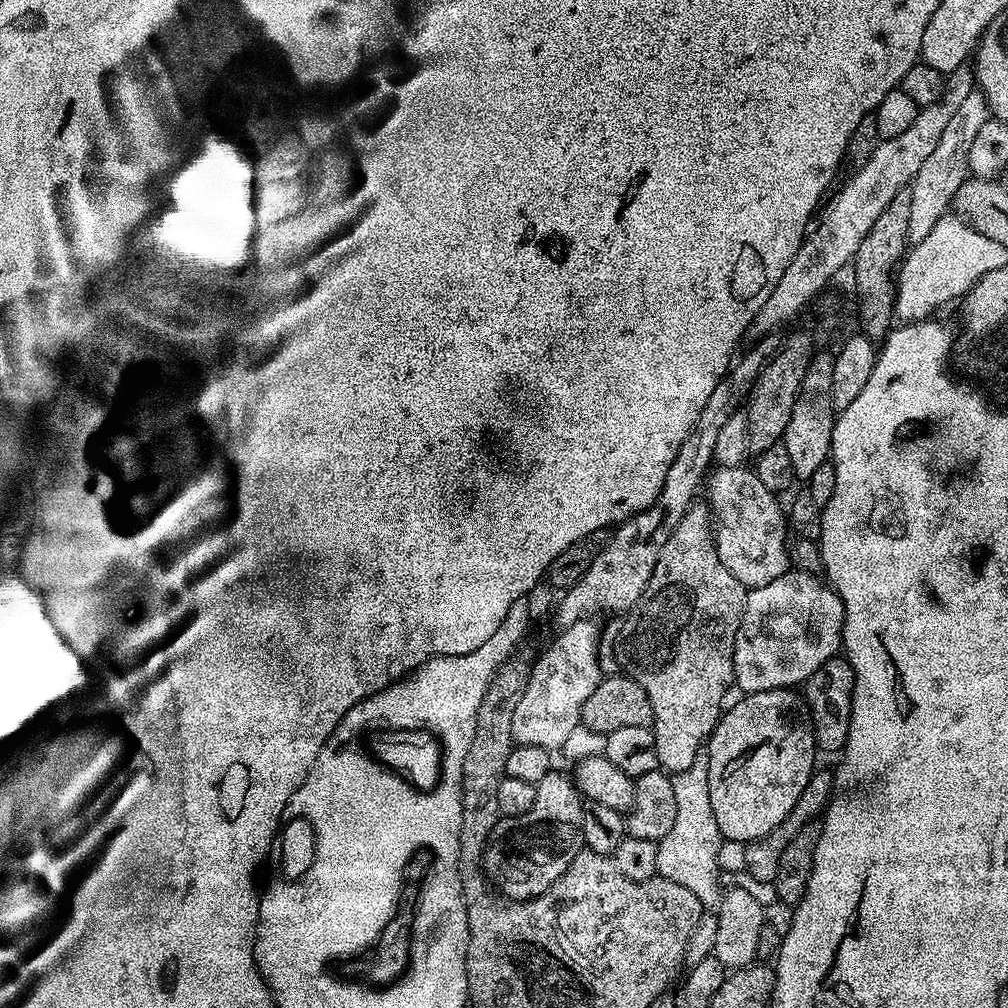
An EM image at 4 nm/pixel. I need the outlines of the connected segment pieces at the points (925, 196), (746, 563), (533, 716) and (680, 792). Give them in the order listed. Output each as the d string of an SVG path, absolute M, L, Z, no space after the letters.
M974 90L964 99L962 106L958 106L958 111L954 113L954 118L950 118L946 130L942 130L942 139L937 148L931 152L930 158L926 158L922 170L918 170L910 185L909 245L922 242L922 238L926 238L926 234L930 234L930 230L934 230L937 222L953 207L958 190L970 176L968 163L974 138L989 119L990 113L984 96L979 90Z
M717 467L707 477L706 503L712 513L714 521L714 535L716 537L716 549L718 558L722 558L722 566L742 582L745 590L751 590L758 586L766 586L766 582L774 582L781 574L789 571L790 528L786 523L786 512L778 501L777 493L766 490L762 482L758 482L755 471L751 467L738 468Z
M589 618L574 622L569 628L557 631L552 645L537 658L536 664L531 665L528 673L528 685L514 706L514 734L513 741L517 745L540 746L549 750L563 749L564 743L570 738L576 727L582 724L580 715L586 706L586 700L598 690L602 679L600 672L600 628L595 619Z
M700 751L698 758L690 762L687 770L672 776L674 799L678 810L674 814L674 827L670 834L662 838L656 845L658 850L659 875L670 882L678 882L678 886L686 886L694 898L704 904L705 909L717 907L722 895L720 886L720 844L722 837L718 830L718 822L714 822L714 808L710 806L710 786L708 785L708 754Z

